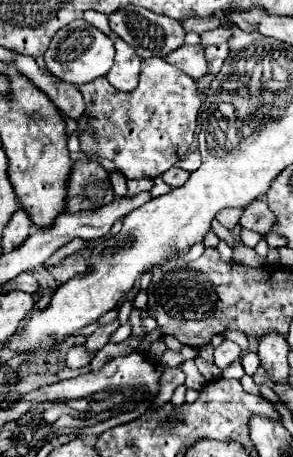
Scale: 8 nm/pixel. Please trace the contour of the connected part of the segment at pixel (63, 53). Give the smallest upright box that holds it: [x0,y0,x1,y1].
[44,20,114,84]

